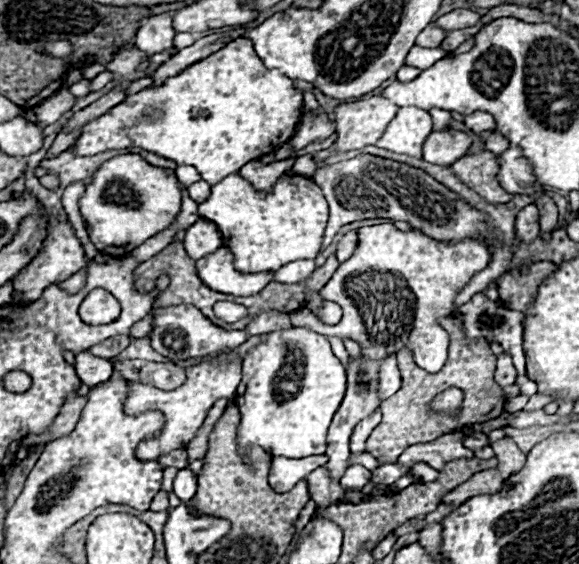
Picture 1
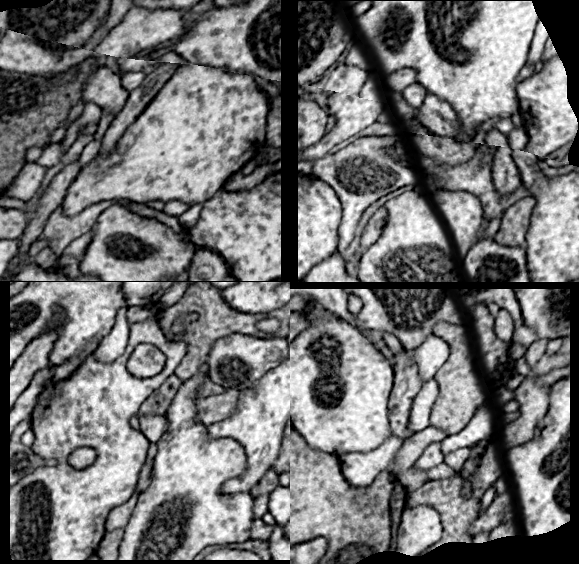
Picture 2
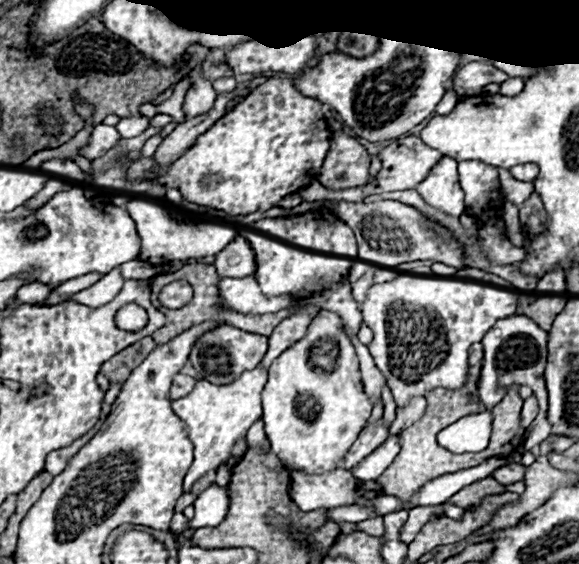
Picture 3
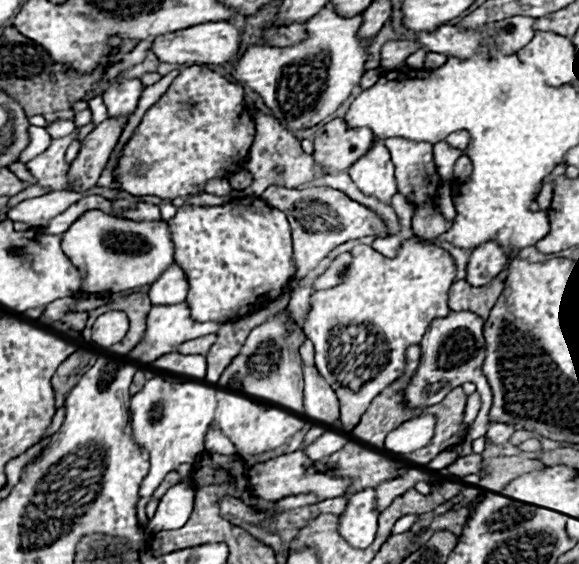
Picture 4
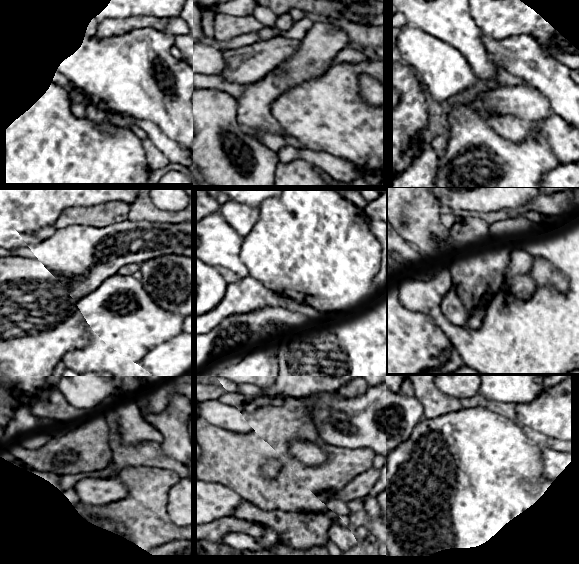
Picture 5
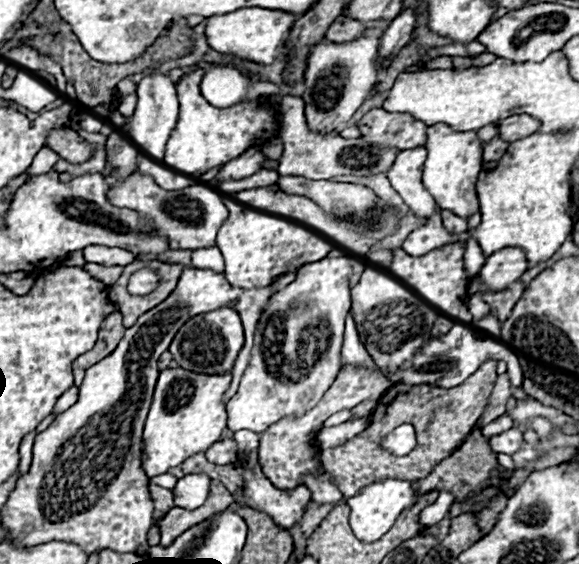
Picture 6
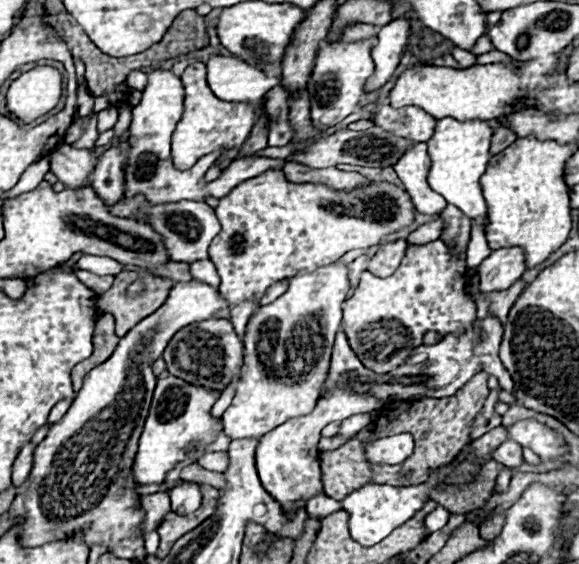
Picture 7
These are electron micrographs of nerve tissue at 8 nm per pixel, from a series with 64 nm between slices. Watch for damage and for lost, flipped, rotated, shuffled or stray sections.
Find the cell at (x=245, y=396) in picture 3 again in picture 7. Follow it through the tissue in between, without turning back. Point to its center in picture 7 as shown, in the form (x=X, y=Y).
(x=181, y=414)

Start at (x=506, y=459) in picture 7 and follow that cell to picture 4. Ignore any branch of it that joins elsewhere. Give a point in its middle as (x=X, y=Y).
(x=466, y=465)

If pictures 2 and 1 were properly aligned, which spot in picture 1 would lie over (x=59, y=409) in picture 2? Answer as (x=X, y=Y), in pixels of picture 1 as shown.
(x=5, y=329)

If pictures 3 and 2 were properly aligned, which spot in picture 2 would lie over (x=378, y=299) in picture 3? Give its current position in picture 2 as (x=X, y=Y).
(x=376, y=262)

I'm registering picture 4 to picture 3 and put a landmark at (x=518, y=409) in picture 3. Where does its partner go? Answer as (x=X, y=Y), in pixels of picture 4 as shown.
(x=464, y=400)

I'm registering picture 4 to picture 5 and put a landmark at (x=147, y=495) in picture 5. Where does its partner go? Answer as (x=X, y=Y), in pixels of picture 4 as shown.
(x=323, y=552)

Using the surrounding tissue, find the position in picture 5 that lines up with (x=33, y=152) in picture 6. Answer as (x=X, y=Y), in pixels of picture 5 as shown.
(x=169, y=12)

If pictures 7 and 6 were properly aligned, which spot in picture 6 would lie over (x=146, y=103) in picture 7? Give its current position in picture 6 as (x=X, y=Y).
(x=139, y=115)

